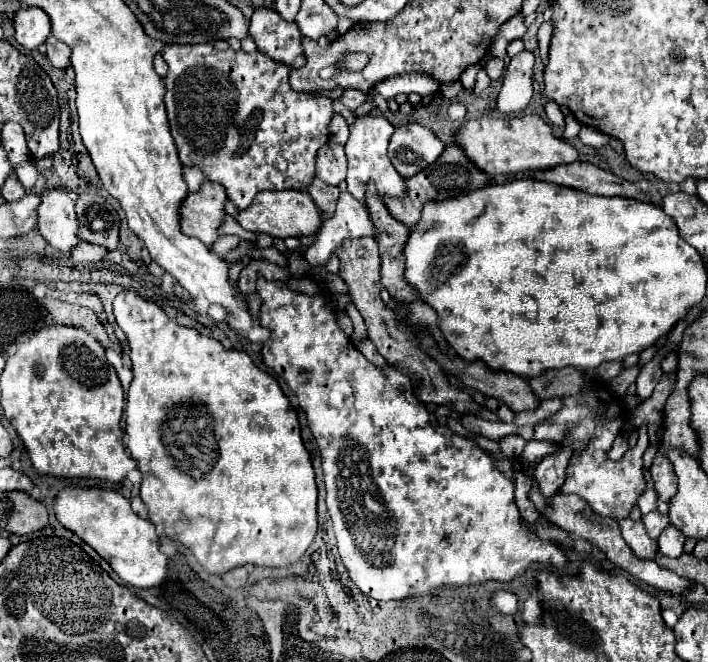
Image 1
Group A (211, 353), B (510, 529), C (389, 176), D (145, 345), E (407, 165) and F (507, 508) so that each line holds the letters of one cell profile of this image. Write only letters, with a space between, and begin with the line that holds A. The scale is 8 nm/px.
A D
B F
C
E

